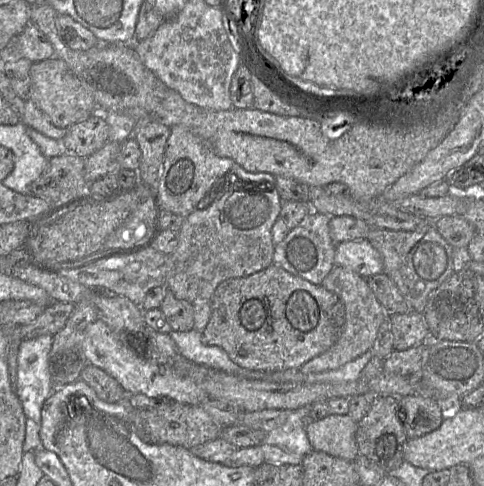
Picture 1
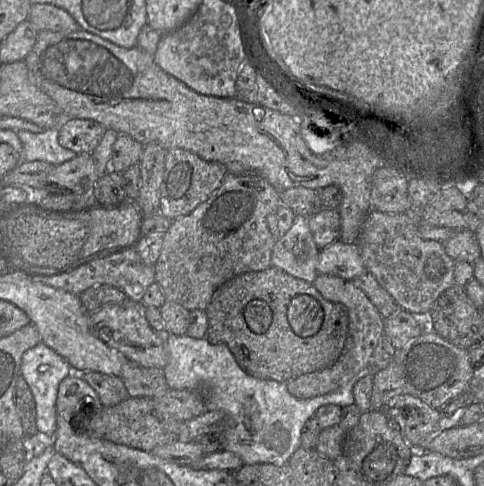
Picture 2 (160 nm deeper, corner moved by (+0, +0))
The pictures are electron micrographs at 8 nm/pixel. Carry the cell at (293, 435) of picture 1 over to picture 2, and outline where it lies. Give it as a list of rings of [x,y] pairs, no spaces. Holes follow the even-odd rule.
[[[171,334],[165,345],[169,352],[169,361],[164,367],[168,387],[196,391],[207,403],[207,411],[219,410],[226,414],[222,450],[235,453],[243,465],[287,465],[293,453],[301,447],[301,431],[305,422],[314,417],[322,406],[343,408],[354,404],[355,384],[366,375],[373,374],[368,367],[334,392],[299,399],[289,393],[287,382],[259,379],[246,373],[225,344]]]

